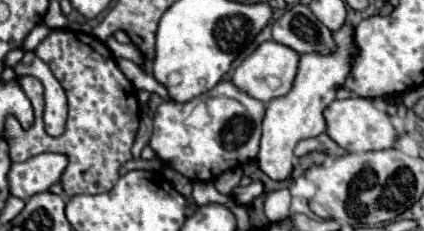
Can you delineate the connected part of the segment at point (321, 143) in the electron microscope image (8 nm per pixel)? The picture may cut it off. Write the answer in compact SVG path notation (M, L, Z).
M320 133L320 137L310 137L310 139L300 141L300 143L296 145L296 149L294 149L294 155L296 155L296 157L302 157L302 155L306 155L306 153L310 153L310 151L324 151L324 153L332 155L332 153L338 151L338 149L340 149L340 147L338 147L326 133Z

